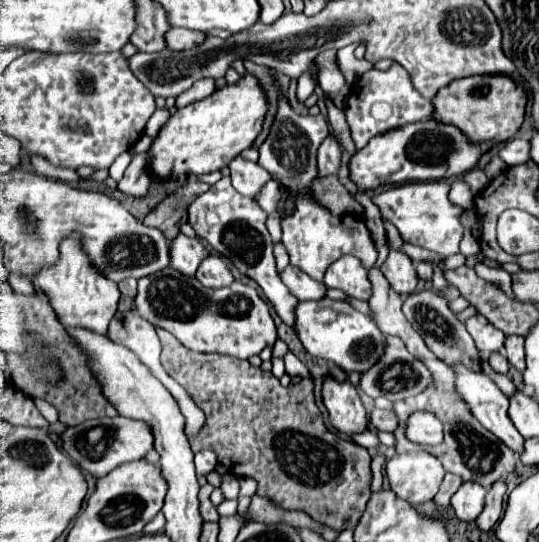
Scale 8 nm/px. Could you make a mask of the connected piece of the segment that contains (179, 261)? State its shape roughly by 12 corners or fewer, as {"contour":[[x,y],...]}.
{"contour":[[198,237],[170,243],[170,267],[194,277],[208,249]]}

